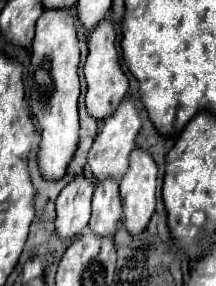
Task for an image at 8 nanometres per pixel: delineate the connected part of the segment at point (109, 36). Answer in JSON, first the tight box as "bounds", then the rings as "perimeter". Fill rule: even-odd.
{"bounds":[85,17,129,119],"perimeter":[[[105,17],[103,21],[99,21],[97,27],[93,27],[89,33],[89,55],[85,61],[85,79],[87,79],[87,97],[85,97],[87,111],[95,119],[105,119],[115,109],[115,103],[119,103],[119,99],[129,89],[129,79],[121,71],[119,55],[115,49],[115,23],[111,17]]]}

